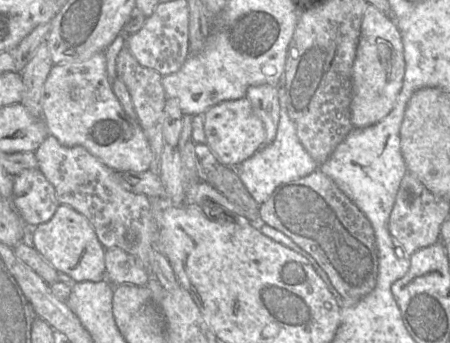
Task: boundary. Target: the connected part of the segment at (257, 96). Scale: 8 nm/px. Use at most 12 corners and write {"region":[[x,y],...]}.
{"region":[[250,86],[245,97],[264,124],[264,145],[280,118],[276,86]]}

